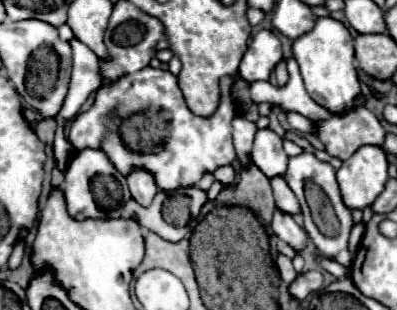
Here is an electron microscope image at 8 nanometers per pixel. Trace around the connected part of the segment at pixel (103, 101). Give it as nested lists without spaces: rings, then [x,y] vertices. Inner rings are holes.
[[[143,68],[135,74],[127,74],[127,78],[119,78],[115,86],[101,86],[95,96],[95,104],[91,110],[81,112],[69,132],[71,144],[81,150],[87,146],[99,146],[107,150],[111,162],[115,162],[117,170],[127,176],[135,166],[143,166],[155,174],[155,182],[161,190],[171,192],[181,186],[195,186],[205,172],[213,172],[217,166],[231,164],[235,160],[235,148],[231,140],[231,120],[237,114],[237,106],[231,98],[231,82],[233,78],[221,80],[221,102],[217,110],[209,118],[201,118],[187,108],[187,102],[177,84],[177,76],[169,70],[161,68]],[[139,112],[167,112],[169,116],[169,136],[163,144],[157,144],[153,150],[133,150],[121,138],[121,122]]]

